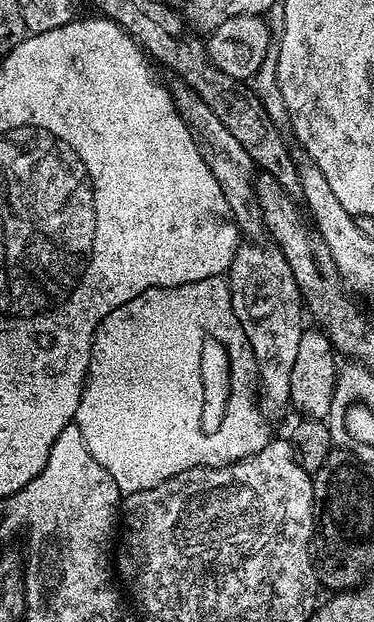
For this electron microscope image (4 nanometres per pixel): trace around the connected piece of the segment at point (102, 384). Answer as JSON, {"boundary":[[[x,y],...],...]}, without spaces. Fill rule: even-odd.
{"boundary":[[[224,277],[204,278],[197,283],[201,285],[199,288],[191,288],[191,284],[187,284],[187,288],[181,287],[181,292],[177,292],[177,286],[157,286],[154,290],[143,292],[139,296],[135,296],[127,304],[123,304],[119,308],[115,308],[115,312],[108,314],[99,327],[99,350],[101,346],[101,355],[96,355],[95,364],[90,365],[87,373],[87,381],[84,390],[81,392],[79,400],[79,408],[75,425],[83,432],[83,440],[87,444],[87,448],[91,452],[91,456],[95,456],[95,460],[100,466],[105,467],[114,478],[117,479],[117,486],[126,494],[134,494],[140,490],[150,490],[159,484],[166,482],[171,476],[176,474],[189,474],[194,470],[222,470],[227,468],[230,462],[238,462],[246,454],[254,454],[262,450],[269,441],[271,441],[271,433],[265,424],[266,417],[261,413],[260,409],[253,406],[253,394],[255,398],[255,366],[253,363],[253,349],[250,348],[248,341],[241,340],[241,343],[230,345],[228,341],[224,342],[223,348],[229,348],[229,361],[231,365],[231,394],[229,400],[227,396],[223,400],[219,400],[217,394],[207,394],[207,382],[205,382],[205,372],[203,372],[203,358],[205,358],[205,350],[211,348],[211,330],[209,328],[219,328],[221,332],[226,330],[228,335],[234,333],[234,328],[229,322],[225,322],[225,318],[221,318],[221,314],[230,314],[233,310],[217,310],[217,302],[221,302],[221,306],[233,306],[232,290],[225,294],[225,298],[217,298],[217,294],[221,294],[221,290],[228,290],[229,283]],[[195,422],[205,422],[209,424],[209,438],[205,438],[203,434],[199,434],[199,424]]]}

